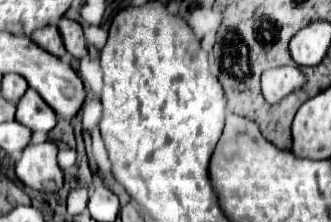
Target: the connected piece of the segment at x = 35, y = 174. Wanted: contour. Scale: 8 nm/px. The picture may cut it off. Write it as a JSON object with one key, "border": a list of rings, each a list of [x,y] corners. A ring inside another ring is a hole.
{"border":[[[52,141],[28,145],[16,163],[18,179],[42,193],[56,193],[64,185],[64,173],[56,161],[58,147]]]}

